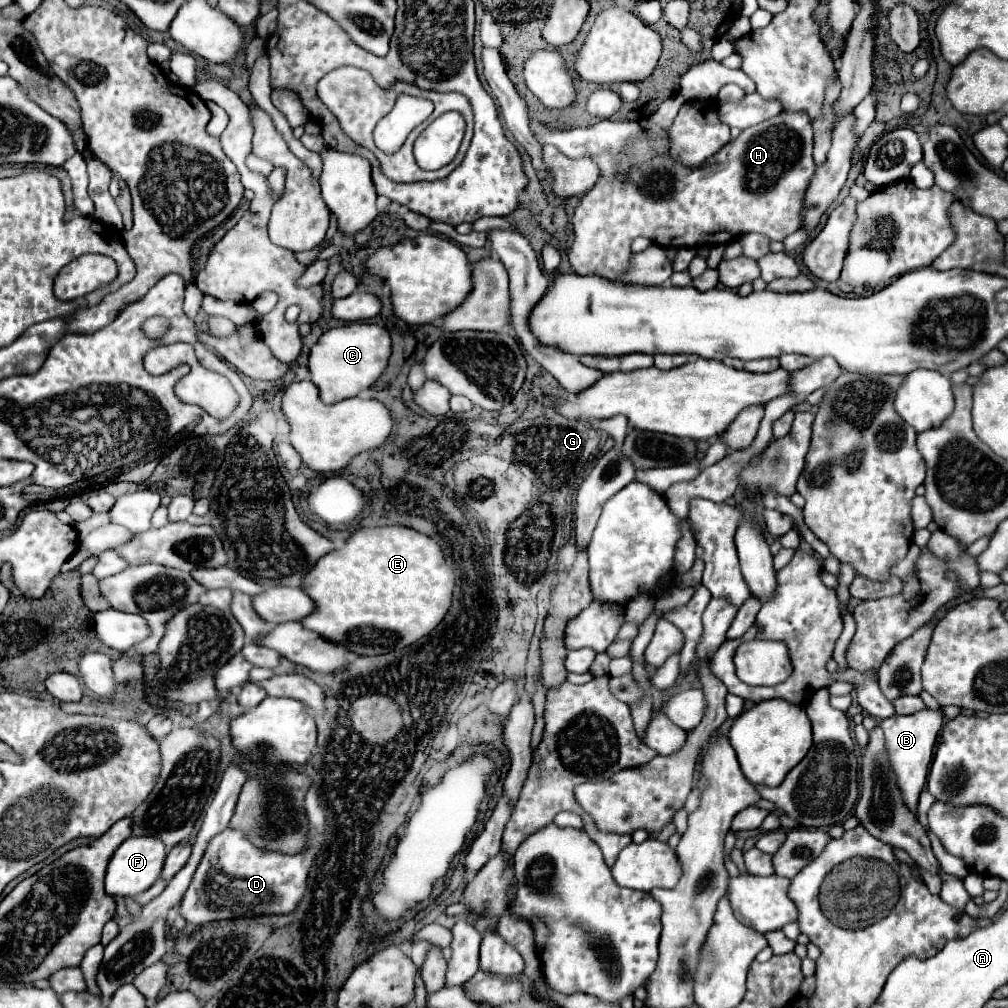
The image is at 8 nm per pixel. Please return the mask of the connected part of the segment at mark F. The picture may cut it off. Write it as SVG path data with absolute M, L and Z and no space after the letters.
M159 837L125 839L109 861L107 877L105 877L105 891L113 897L137 897L159 879L165 859L167 859L167 847L163 845L163 841L159 841Z

